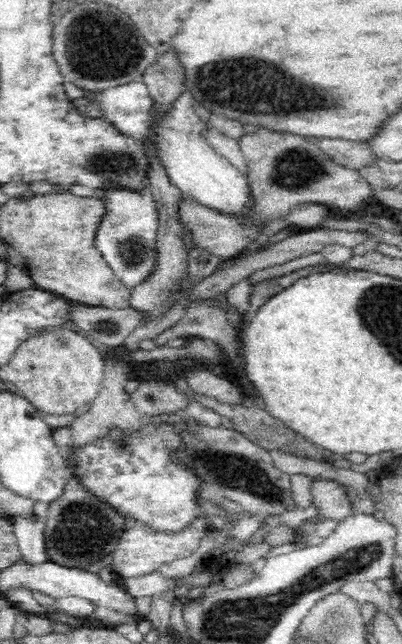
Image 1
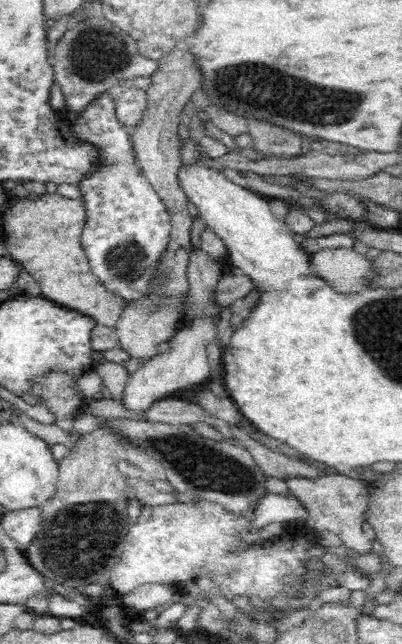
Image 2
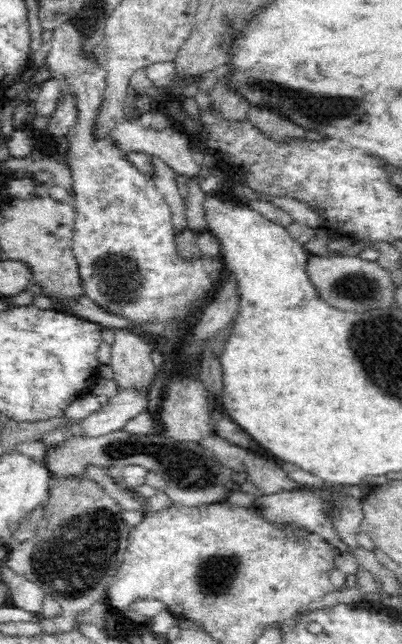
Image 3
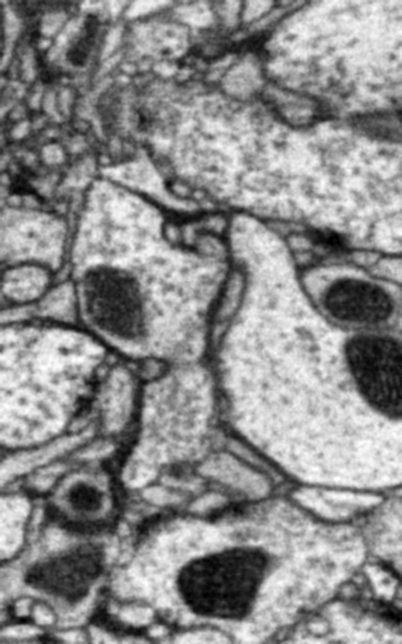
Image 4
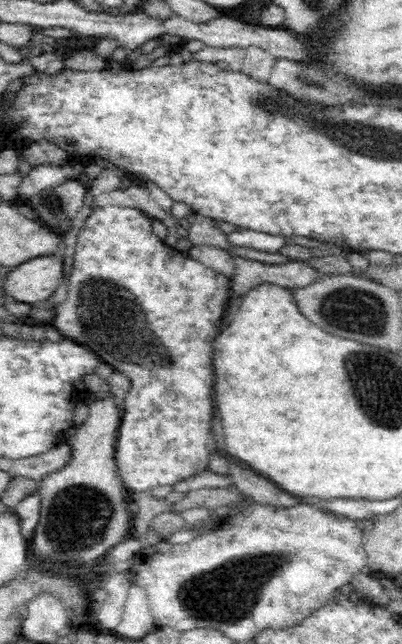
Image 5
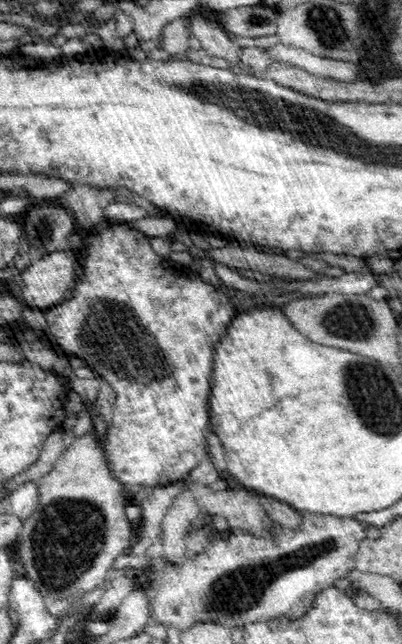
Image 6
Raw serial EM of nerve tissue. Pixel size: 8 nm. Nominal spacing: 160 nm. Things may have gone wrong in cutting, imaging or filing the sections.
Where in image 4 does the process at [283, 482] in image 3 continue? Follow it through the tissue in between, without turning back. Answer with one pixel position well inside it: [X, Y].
[223, 466]

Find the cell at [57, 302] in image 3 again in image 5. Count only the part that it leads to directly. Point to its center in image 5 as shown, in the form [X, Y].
[6, 237]

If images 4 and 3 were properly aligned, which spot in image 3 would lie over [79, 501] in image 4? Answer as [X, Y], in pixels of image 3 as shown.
[80, 500]

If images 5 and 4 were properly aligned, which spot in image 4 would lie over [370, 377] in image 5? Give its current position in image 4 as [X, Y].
[368, 377]

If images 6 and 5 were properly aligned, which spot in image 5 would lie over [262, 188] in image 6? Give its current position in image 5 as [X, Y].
[263, 185]

